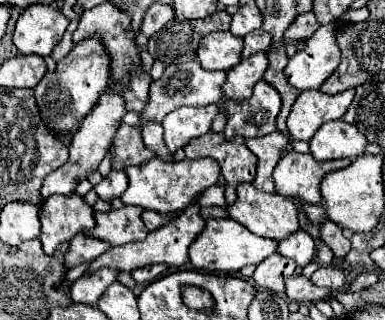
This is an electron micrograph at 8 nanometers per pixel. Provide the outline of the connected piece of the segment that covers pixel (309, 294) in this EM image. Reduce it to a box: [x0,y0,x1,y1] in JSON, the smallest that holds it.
[285,274,331,302]

